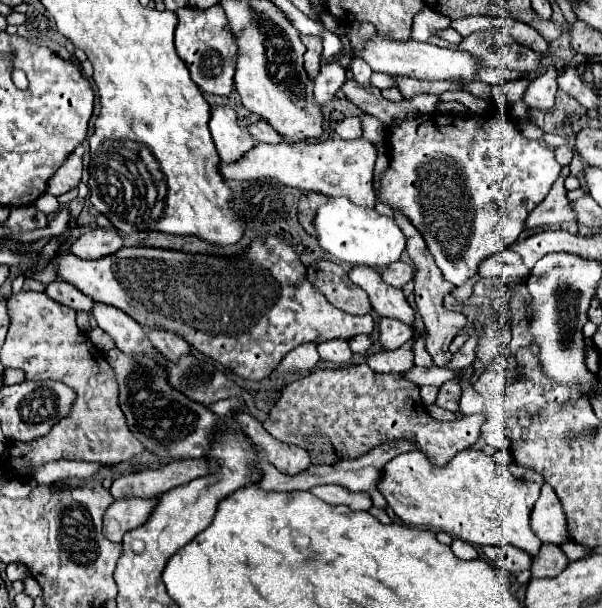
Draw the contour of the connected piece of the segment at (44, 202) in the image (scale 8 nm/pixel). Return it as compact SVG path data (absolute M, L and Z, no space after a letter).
M42 194L38 200L36 200L36 204L34 204L40 212L44 212L44 214L54 214L54 212L58 212L58 200L56 200L56 196L52 196L52 194Z

